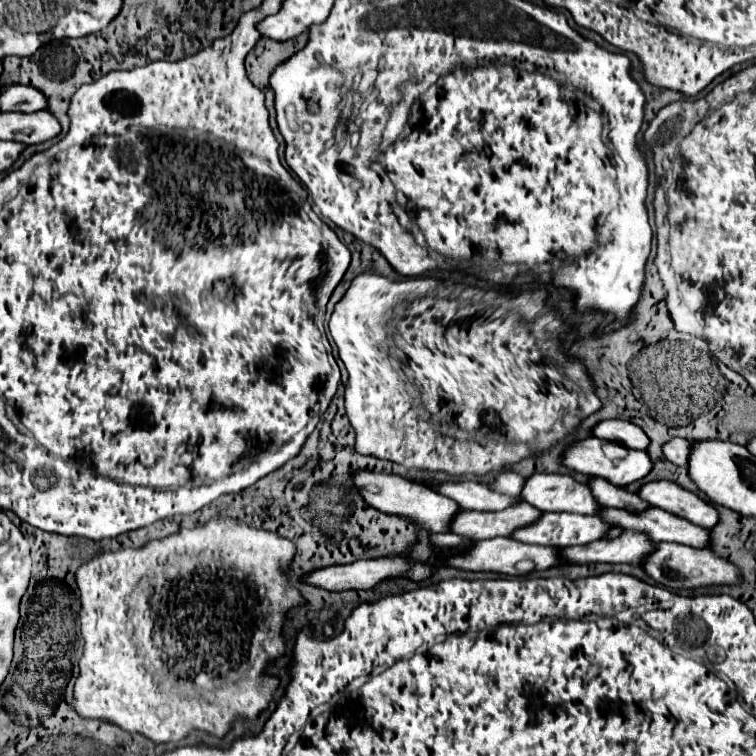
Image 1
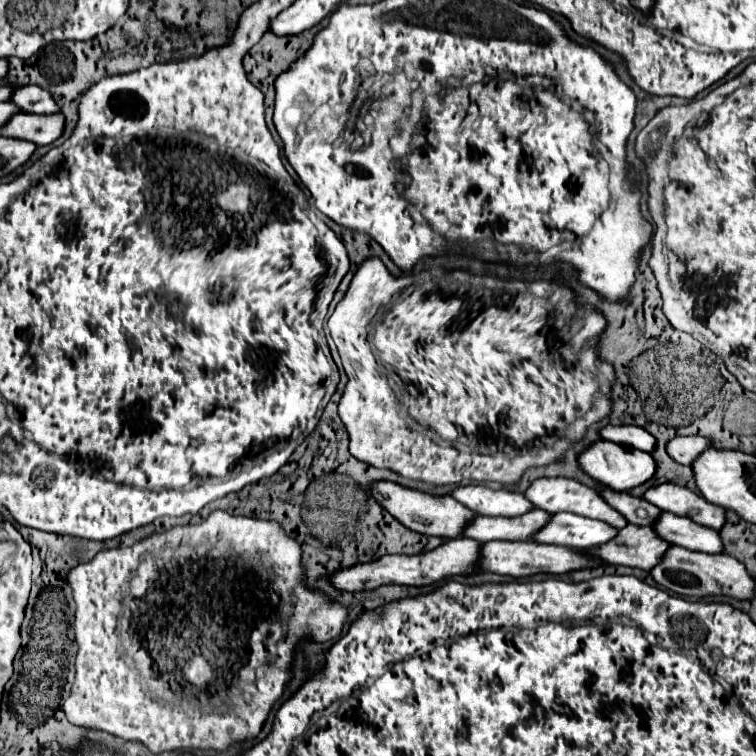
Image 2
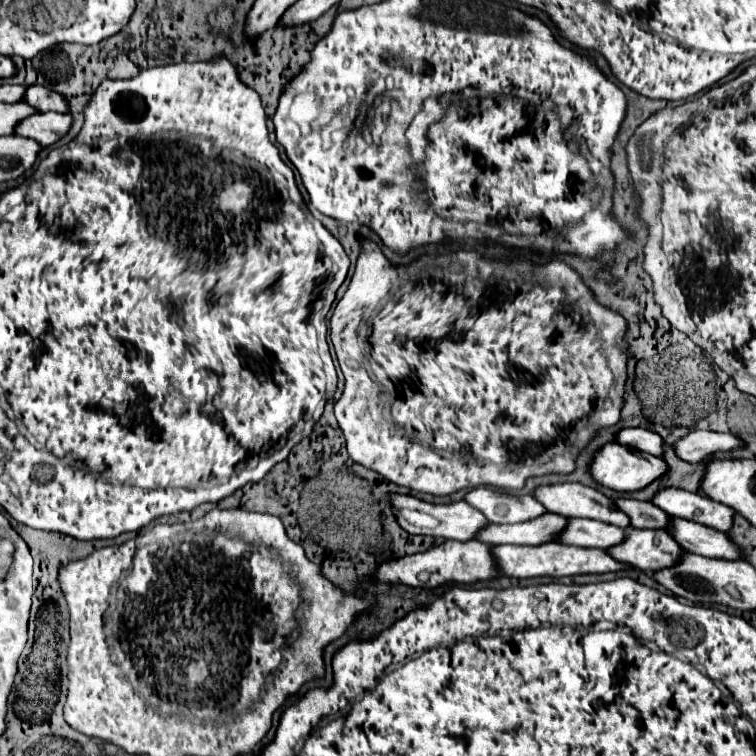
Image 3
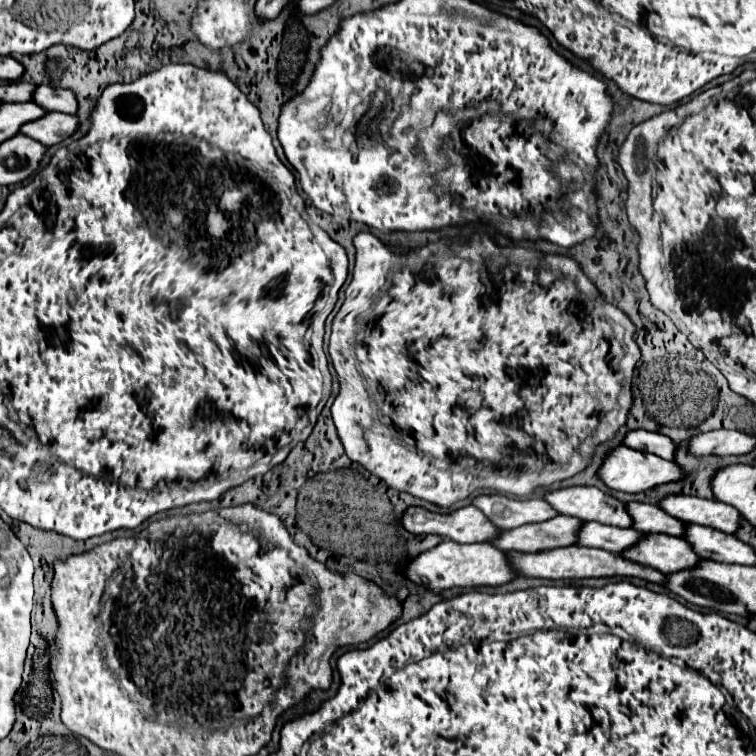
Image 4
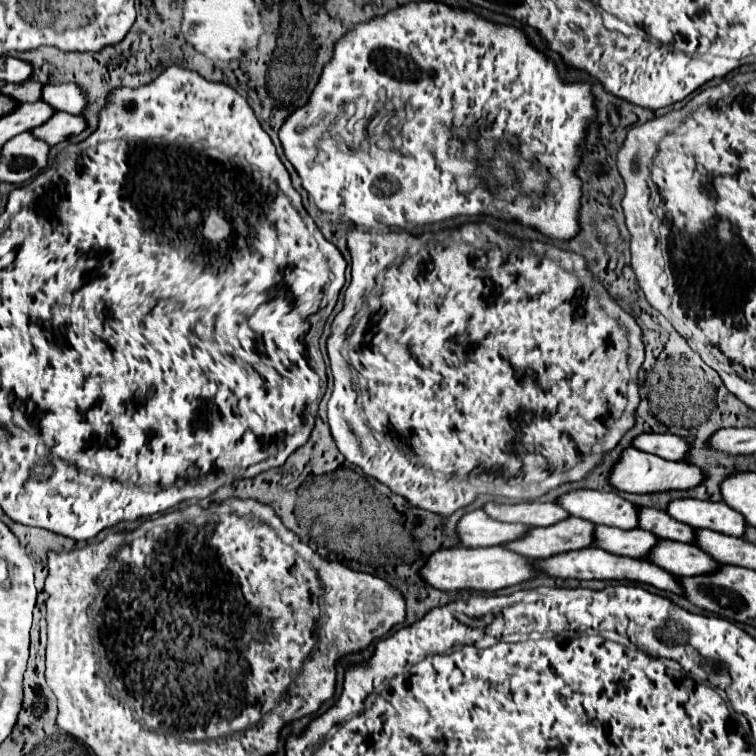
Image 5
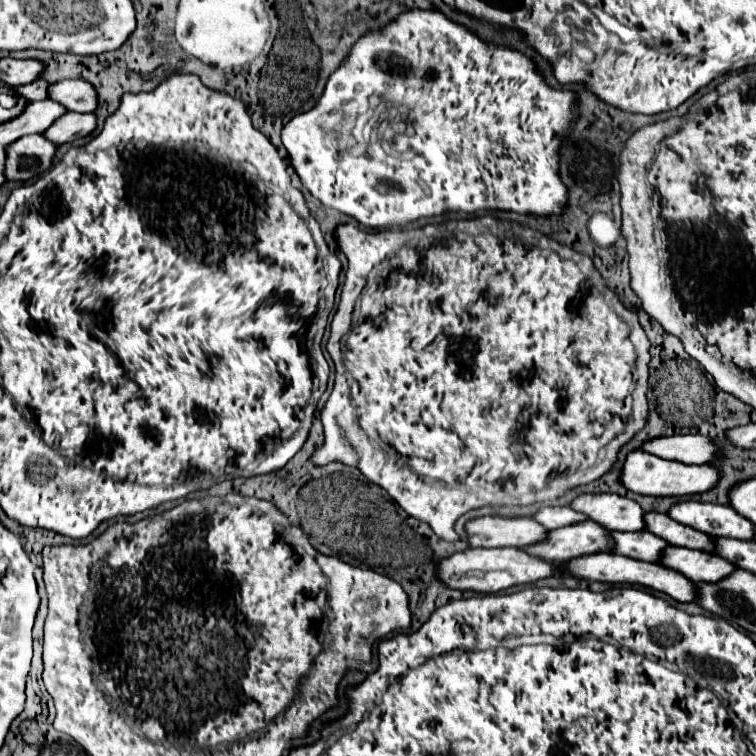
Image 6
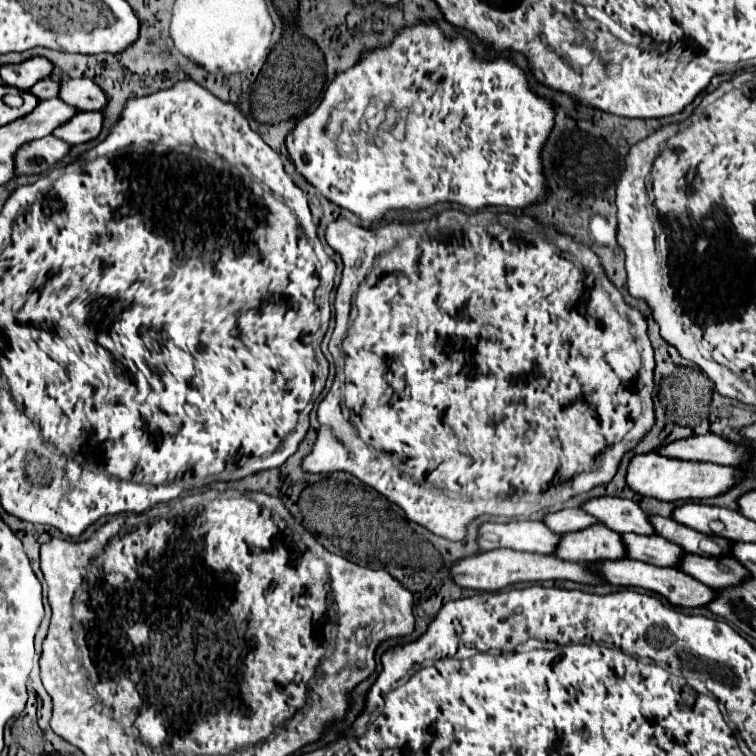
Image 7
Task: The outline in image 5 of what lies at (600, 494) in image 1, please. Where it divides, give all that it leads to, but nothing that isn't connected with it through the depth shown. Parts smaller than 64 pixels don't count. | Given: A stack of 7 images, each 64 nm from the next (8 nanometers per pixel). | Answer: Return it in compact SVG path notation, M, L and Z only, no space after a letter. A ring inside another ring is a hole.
M640 508L640 528L664 540L696 544L696 532L692 526L678 522L670 518L666 512L656 508Z

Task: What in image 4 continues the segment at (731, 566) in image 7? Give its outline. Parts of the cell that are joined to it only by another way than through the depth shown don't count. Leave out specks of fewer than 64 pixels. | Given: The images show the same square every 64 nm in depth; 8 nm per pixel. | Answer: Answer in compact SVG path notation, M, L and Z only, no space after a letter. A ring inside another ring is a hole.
M646 534L622 556L652 566L664 574L682 572L682 568L696 568L696 564L700 564L700 556L696 556L694 548L684 538L668 534Z

